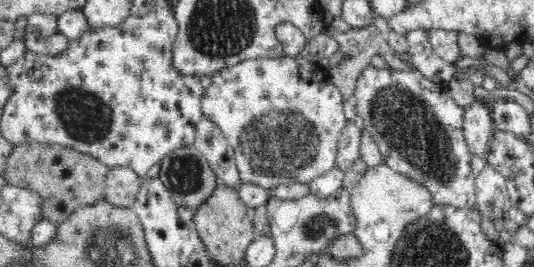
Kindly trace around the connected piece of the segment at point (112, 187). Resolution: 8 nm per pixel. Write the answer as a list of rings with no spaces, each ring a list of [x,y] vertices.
[[[131,165],[110,167],[104,184],[104,198],[115,205],[131,205],[139,192],[142,177]]]

